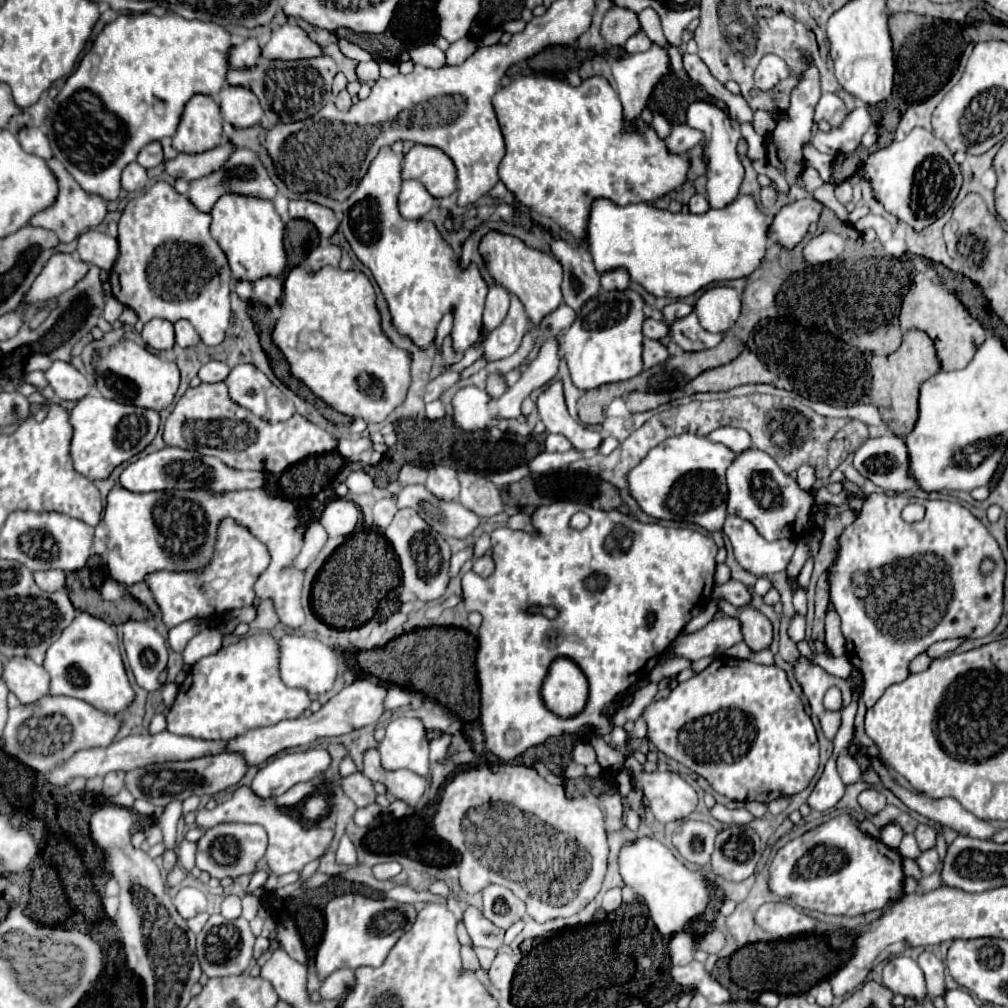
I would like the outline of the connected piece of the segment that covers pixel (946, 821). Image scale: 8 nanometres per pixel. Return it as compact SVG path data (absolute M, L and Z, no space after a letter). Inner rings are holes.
M875 757L873 759L873 771L877 771L883 779L883 785L891 789L911 811L917 811L925 815L927 819L955 829L959 835L977 837L977 839L989 839L993 835L993 825L989 821L979 821L975 815L965 811L955 799L929 799L921 793L911 793L903 789L889 773L889 769Z

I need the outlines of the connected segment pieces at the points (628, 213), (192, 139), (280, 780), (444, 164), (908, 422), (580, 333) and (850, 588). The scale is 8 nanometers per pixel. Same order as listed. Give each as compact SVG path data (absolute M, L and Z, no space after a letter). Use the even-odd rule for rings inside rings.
M739 195L723 209L709 209L703 215L671 213L649 203L615 205L599 197L591 203L587 235L581 247L591 255L599 275L613 269L627 269L633 283L639 283L655 297L689 297L713 281L749 277L767 251L767 221L753 197Z
M193 95L185 105L173 147L181 153L203 153L217 147L223 139L221 113L213 97Z
M309 749L287 753L277 757L263 769L259 769L257 777L251 783L251 789L267 799L273 795L283 795L297 783L313 781L323 775L331 767L331 755L327 749Z
M415 145L403 157L403 181L415 179L435 197L447 197L455 191L455 167L453 161L437 147Z
M911 329L903 333L903 343L897 351L893 351L887 357L871 357L871 403L879 409L883 423L897 435L905 437L913 423L917 421L917 399L919 399L919 387L925 379L935 375L939 371L937 353L933 351L933 341L923 331Z
M631 289L609 291L601 293L597 299L589 299L579 311L577 321L561 335L563 357L569 365L573 385L587 391L639 375L643 369L643 321L643 299Z
M871 493L861 509L861 517L857 517L851 525L847 525L843 529L843 533L839 535L839 549L835 553L835 559L829 567L829 597L833 601L833 609L835 613L839 615L841 619L841 629L843 629L843 635L847 639L847 657L851 661L851 665L863 673L863 679L865 679L865 689L863 689L863 703L867 709L871 709L879 697L885 693L887 687L891 687L893 683L901 683L901 679L907 679L909 677L909 663L913 657L917 657L919 653L925 653L929 645L937 643L937 641L943 641L943 639L955 639L955 637L963 637L963 639L977 639L977 637L985 637L989 635L999 619L1001 619L1001 613L1003 613L1003 579L1005 579L1005 561L1003 561L1003 555L1001 555L1001 549L997 545L997 541L991 537L991 533L987 531L987 527L969 511L965 509L963 505L959 503L953 503L953 501L925 501L925 517L919 521L919 523L905 523L901 519L901 509L913 499L905 497L905 495L893 495L893 497L887 497L887 495L881 495L881 493ZM985 559L991 559L995 563L995 569L991 573L981 573L981 563Z

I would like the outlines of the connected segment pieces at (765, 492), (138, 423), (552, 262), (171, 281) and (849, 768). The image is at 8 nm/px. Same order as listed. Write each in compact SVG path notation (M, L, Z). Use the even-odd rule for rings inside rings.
M751 447L735 457L727 469L727 513L751 521L765 541L773 539L797 539L801 531L811 529L811 507L813 497L807 491L801 491L793 477L785 475L773 457Z
M87 395L79 399L77 405L71 409L69 423L73 427L71 459L75 471L91 481L99 481L107 479L117 465L135 457L153 441L159 429L159 413L151 409L123 405L101 395Z
M491 231L483 237L479 253L483 255L483 261L487 265L489 275L495 279L495 283L503 285L509 293L517 295L519 301L525 307L525 313L529 321L535 325L535 329L547 327L545 317L553 313L561 303L561 281L563 281L563 269L561 263L547 253L541 253L537 249L525 247L519 239L511 235L503 235L499 231Z
M157 181L141 197L131 199L121 213L119 237L117 237L119 259L113 265L111 287L113 287L113 295L125 307L131 307L143 323L155 317L167 319L171 323L179 319L187 319L199 333L201 341L209 347L215 347L223 341L231 321L231 309L229 309L231 275L229 275L229 263L225 259L225 253L211 237L209 225L211 225L211 215L201 215L201 211L197 211L185 195L173 191L173 187L167 185L165 181Z
M841 755L837 759L837 771L847 785L857 783L861 779L861 769L857 767L857 763L853 763L853 759L849 759L849 755Z

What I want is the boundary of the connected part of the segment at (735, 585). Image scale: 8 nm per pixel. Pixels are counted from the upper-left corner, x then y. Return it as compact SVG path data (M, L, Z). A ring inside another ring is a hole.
M729 579L727 583L723 585L715 585L713 587L713 593L711 593L713 599L721 599L721 601L729 601L733 603L737 609L741 609L743 605L751 603L751 595L747 591L747 587L735 579Z

